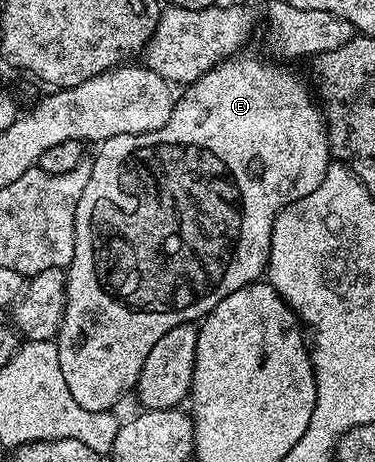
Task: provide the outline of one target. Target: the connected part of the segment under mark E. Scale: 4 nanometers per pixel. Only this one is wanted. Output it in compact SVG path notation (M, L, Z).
M231 57L222 60L218 66L213 67L208 73L204 73L204 77L200 77L194 83L189 84L185 88L183 95L177 96L172 113L168 117L168 121L164 125L160 125L160 129L149 131L148 133L140 133L139 135L117 135L111 139L101 140L98 156L92 159L92 177L88 177L88 186L84 189L84 197L80 197L80 205L76 205L76 221L74 222L74 256L70 262L70 266L65 268L66 272L66 309L62 324L56 336L58 345L58 356L60 357L60 370L64 372L64 381L68 381L68 393L72 393L72 397L76 401L76 405L80 405L89 411L110 411L113 403L121 397L125 391L130 391L138 383L138 399L142 402L141 406L148 411L156 409L168 409L169 407L178 407L187 402L190 394L190 386L192 385L192 373L194 372L194 362L196 361L196 341L198 340L198 327L190 322L201 320L214 306L220 301L224 301L224 297L228 297L228 293L236 293L236 289L240 289L245 283L257 283L263 278L266 262L270 256L270 242L272 241L272 229L274 222L280 211L283 211L290 203L300 201L300 197L308 197L308 193L312 193L312 189L316 189L316 185L320 185L320 181L324 181L324 173L330 167L332 156L330 154L330 146L328 145L328 137L326 136L326 120L323 119L319 104L316 102L315 96L308 90L307 84L297 79L292 72L286 67L281 67L278 63L269 63L266 59L242 59L243 57Z

